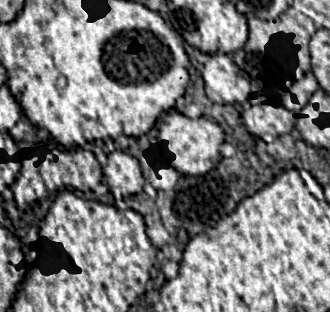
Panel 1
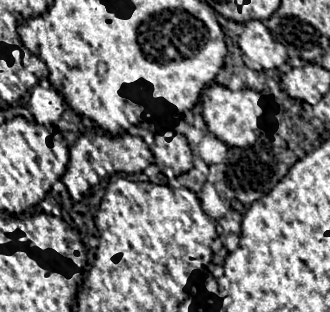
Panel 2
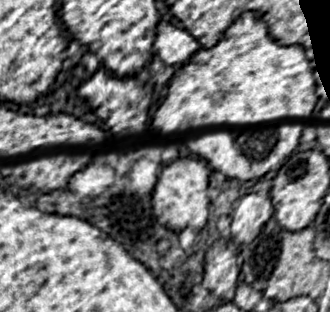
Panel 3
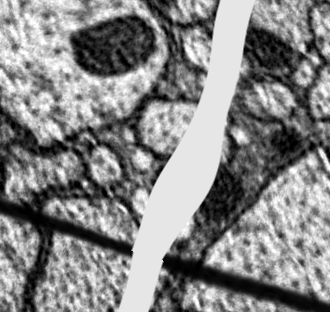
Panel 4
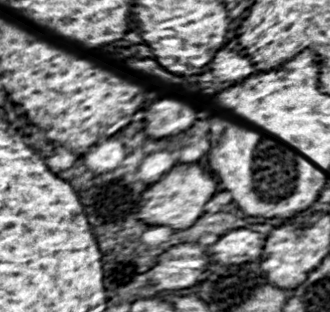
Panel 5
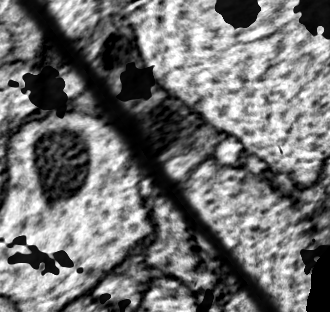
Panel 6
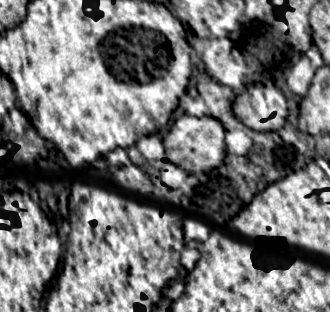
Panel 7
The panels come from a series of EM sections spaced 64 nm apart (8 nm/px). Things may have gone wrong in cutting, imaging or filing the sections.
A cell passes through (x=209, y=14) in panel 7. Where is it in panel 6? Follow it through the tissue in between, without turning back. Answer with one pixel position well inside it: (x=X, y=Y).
(x=14, y=92)

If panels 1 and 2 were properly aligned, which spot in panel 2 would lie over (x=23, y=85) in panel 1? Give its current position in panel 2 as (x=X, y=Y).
(x=63, y=77)

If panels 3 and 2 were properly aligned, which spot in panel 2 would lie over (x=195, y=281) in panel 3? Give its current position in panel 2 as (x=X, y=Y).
(x=310, y=111)

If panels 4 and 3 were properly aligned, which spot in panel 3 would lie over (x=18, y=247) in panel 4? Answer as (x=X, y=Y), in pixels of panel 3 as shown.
(x=19, y=75)

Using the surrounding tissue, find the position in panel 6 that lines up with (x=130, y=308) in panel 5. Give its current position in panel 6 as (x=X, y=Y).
(x=99, y=16)

